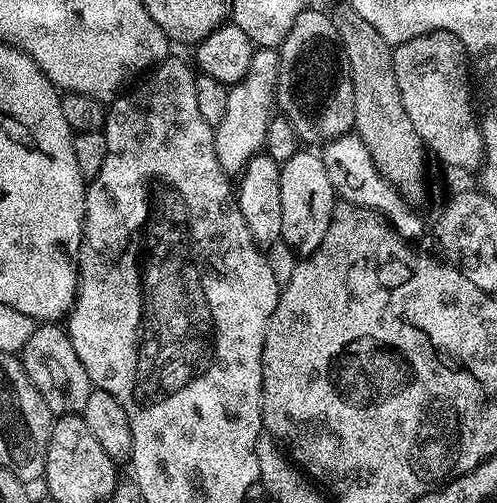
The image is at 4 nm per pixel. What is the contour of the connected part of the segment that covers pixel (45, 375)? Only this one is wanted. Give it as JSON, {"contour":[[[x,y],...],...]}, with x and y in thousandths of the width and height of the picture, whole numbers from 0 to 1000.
{"contour":[[[91,638],[68,648],[62,678],[54,678],[38,712],[62,765],[78,773],[107,827],[161,825],[175,805],[183,763],[167,718],[159,718],[159,702],[151,702],[151,686],[143,686],[137,656],[121,640]]]}

